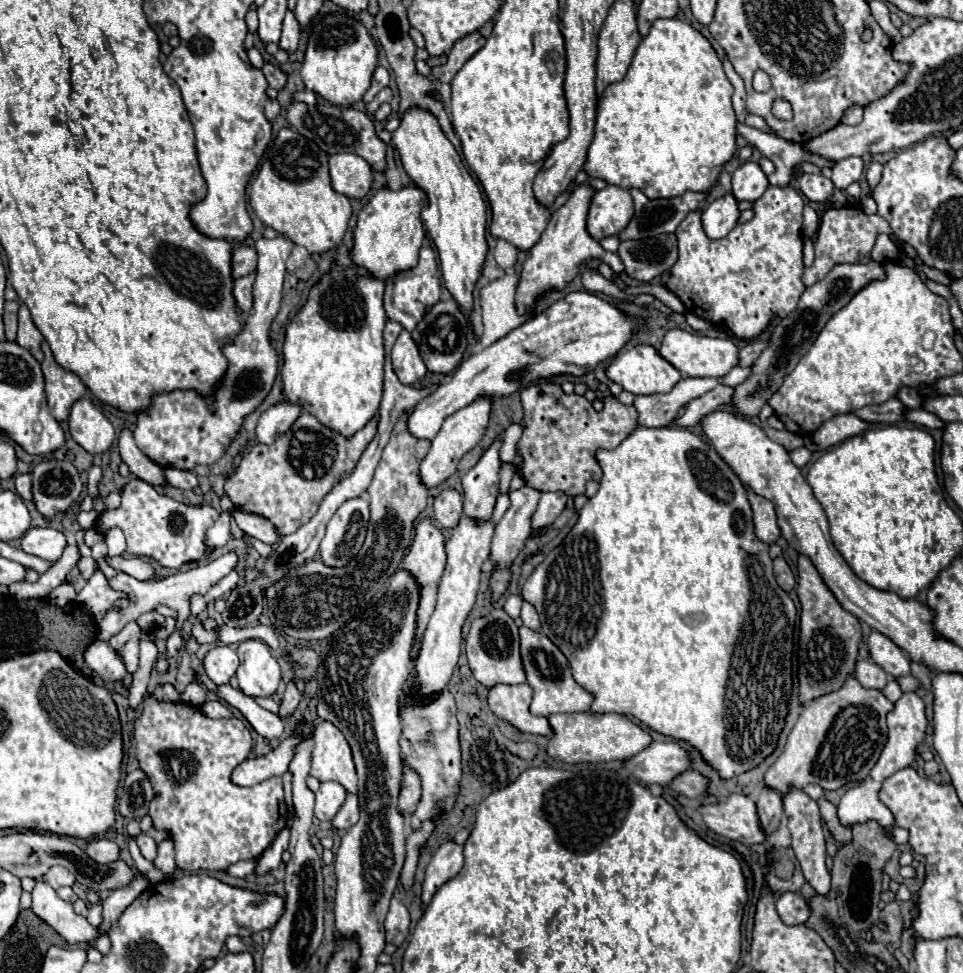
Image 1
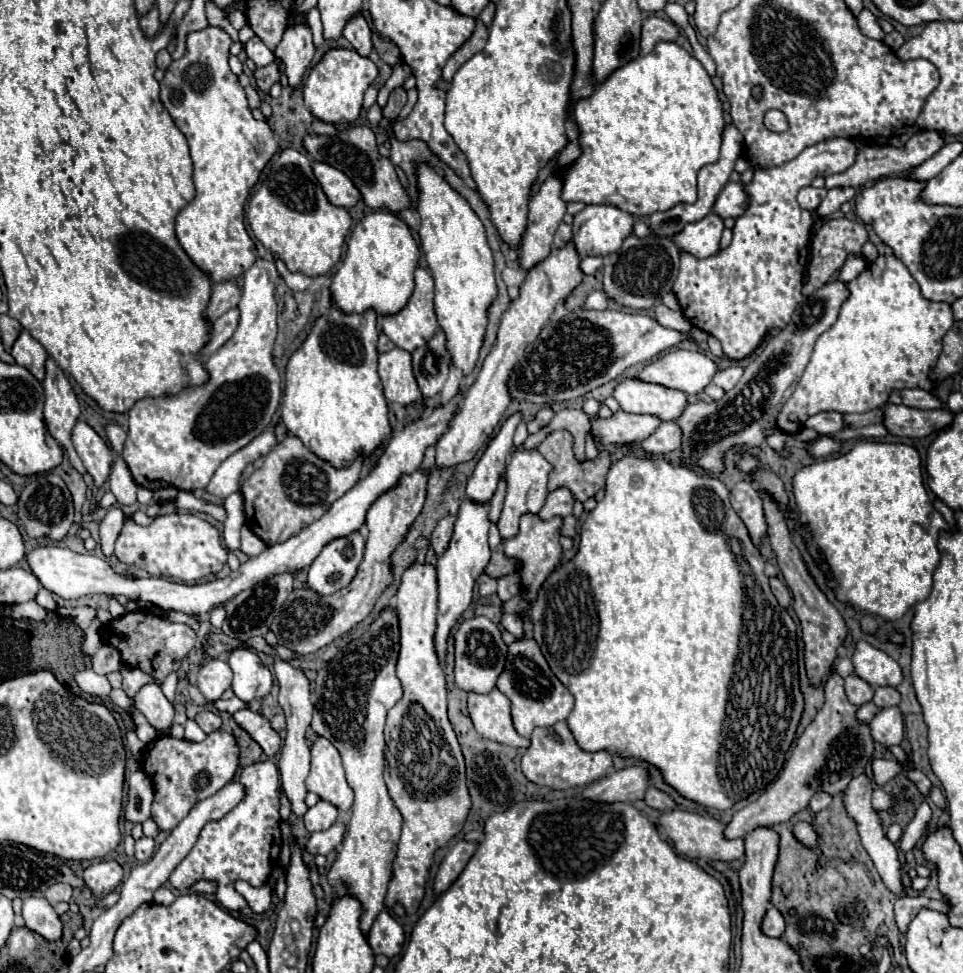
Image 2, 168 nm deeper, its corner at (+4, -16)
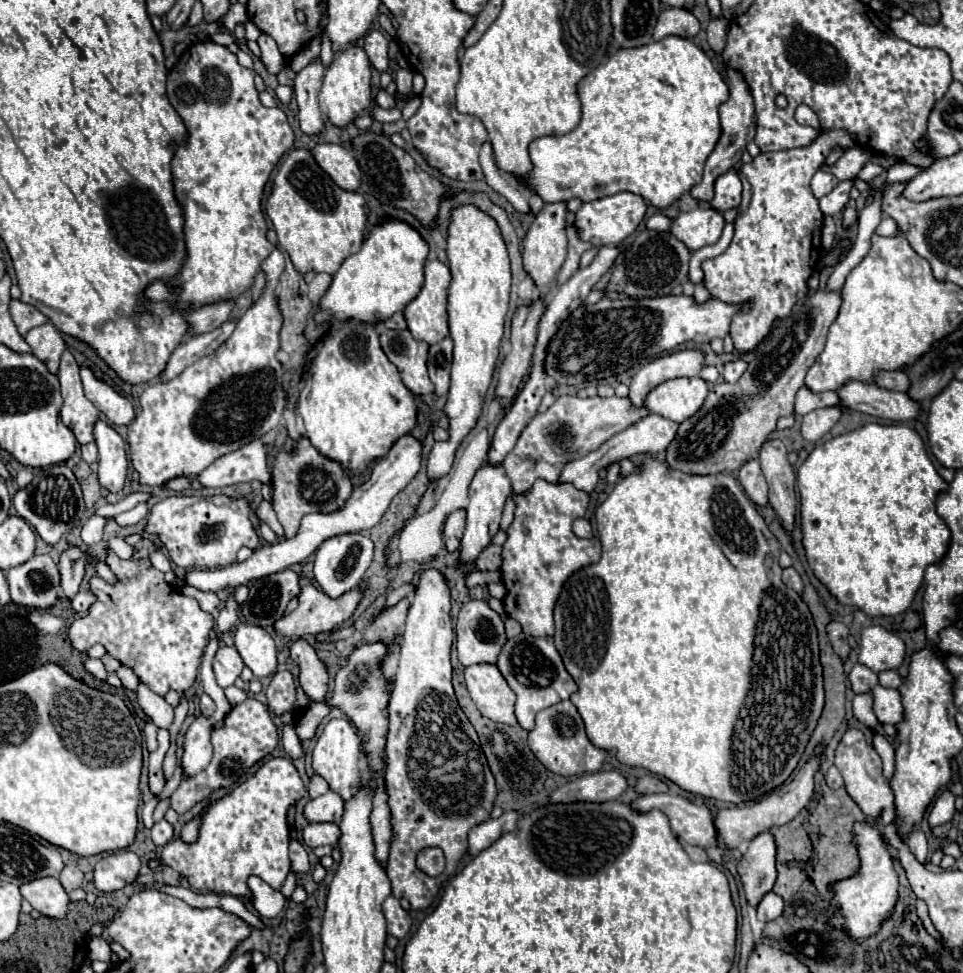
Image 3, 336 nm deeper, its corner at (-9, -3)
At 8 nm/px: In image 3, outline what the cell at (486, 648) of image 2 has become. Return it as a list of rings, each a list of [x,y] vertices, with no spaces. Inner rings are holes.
[[[470,601],[460,609],[458,625],[456,625],[456,649],[458,649],[458,659],[464,667],[478,665],[478,663],[496,665],[498,655],[502,653],[502,647],[506,641],[508,637],[506,637],[504,621],[494,609],[490,609],[486,601]]]

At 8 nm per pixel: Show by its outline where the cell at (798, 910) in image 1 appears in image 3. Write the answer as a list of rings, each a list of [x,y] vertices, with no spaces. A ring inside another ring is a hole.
[[[768,893],[768,895],[764,895],[764,899],[756,911],[758,911],[758,921],[762,921],[762,923],[778,919],[784,913],[784,899],[776,893]]]

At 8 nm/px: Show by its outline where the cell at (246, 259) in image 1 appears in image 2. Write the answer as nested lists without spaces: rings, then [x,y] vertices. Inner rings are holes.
[[[219,282],[211,288],[211,300],[203,312],[207,322],[217,320],[221,314],[225,314],[227,310],[235,308],[241,300],[241,290],[235,282]]]

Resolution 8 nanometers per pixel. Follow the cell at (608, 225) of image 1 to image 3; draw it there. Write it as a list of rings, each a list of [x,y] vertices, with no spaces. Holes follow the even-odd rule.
[[[624,191],[624,193],[616,193],[616,195],[610,195],[610,197],[602,197],[602,199],[594,199],[594,201],[584,203],[580,207],[580,211],[576,213],[574,225],[578,227],[580,239],[584,239],[584,241],[588,241],[596,247],[618,245],[636,231],[636,227],[644,219],[644,213],[646,213],[644,199],[640,195]]]

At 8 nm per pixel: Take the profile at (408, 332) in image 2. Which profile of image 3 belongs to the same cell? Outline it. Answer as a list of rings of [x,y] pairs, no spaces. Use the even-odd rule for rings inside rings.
[[[428,261],[424,267],[424,287],[404,309],[408,331],[414,339],[434,345],[448,335],[446,293],[450,285],[450,269],[442,261]]]

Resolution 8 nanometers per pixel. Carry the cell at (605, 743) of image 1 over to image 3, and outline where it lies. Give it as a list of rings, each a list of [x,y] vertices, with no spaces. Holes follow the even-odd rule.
[[[562,701],[562,703],[556,703],[554,707],[540,711],[536,715],[536,729],[532,729],[528,735],[528,745],[534,751],[536,759],[546,769],[562,777],[600,771],[608,757],[608,751],[598,749],[588,741],[586,731],[584,731],[584,721],[578,709],[572,705],[572,701]]]

